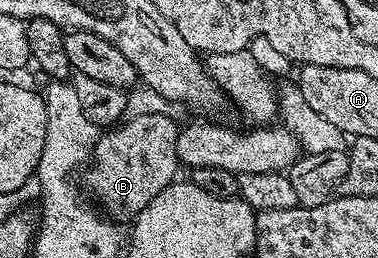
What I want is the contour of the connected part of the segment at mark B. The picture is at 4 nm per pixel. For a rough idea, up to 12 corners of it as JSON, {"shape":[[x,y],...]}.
{"shape":[[166,113],[99,136],[85,188],[107,218],[133,222],[180,170]]}

